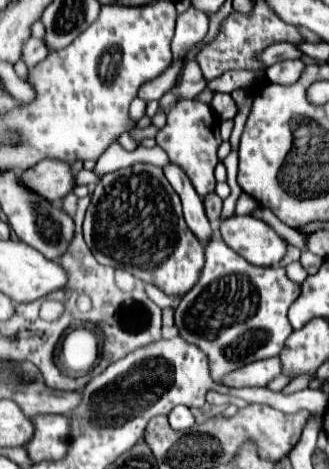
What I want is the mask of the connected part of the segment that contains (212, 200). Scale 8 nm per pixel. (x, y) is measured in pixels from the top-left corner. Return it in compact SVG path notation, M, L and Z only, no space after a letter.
M216 193L206 195L204 197L204 209L206 209L206 215L208 215L210 223L218 225L220 223L220 211L222 211L222 199Z

